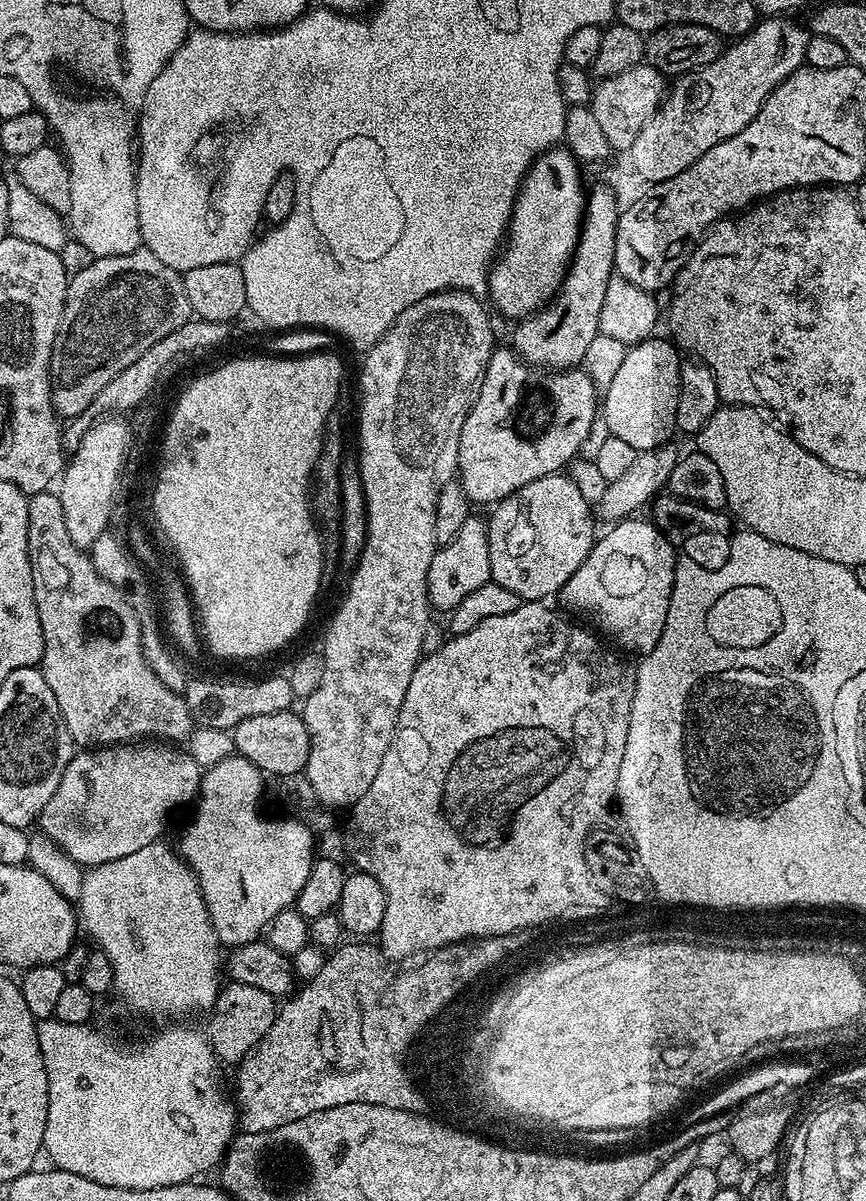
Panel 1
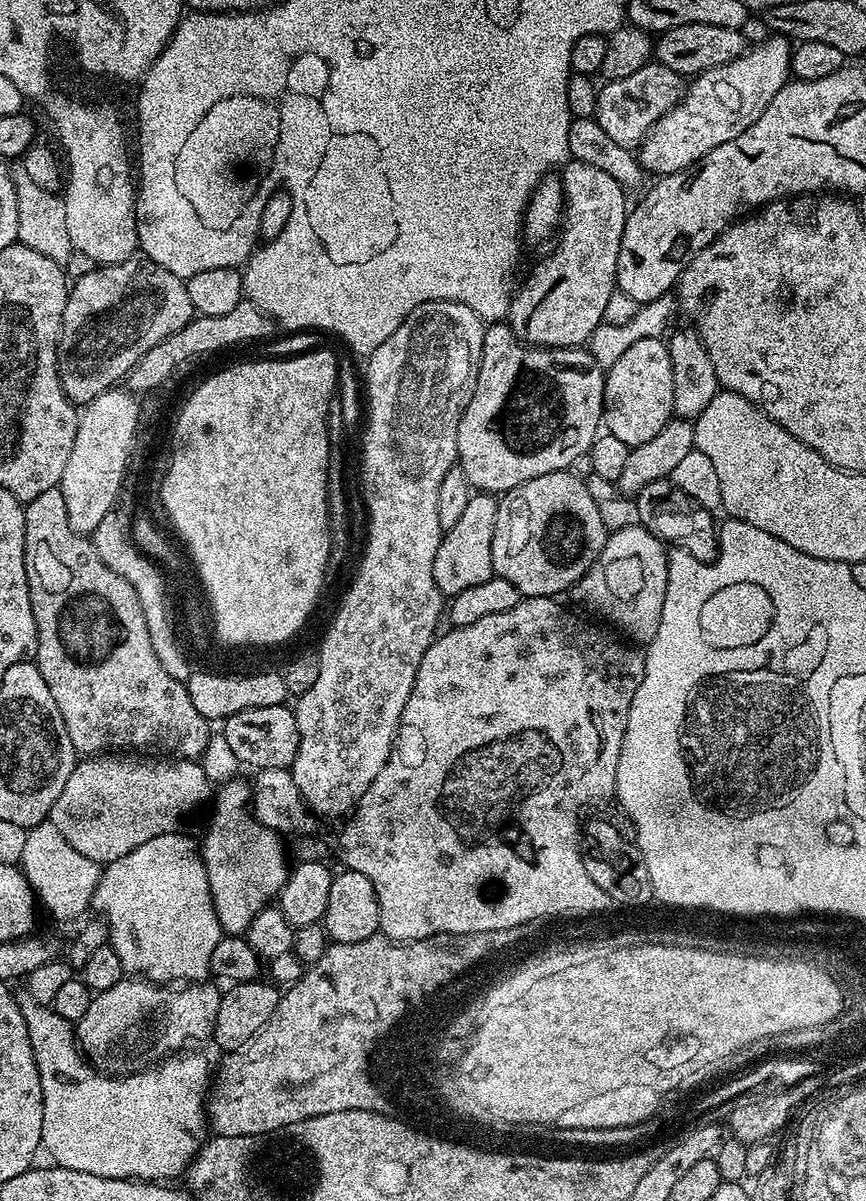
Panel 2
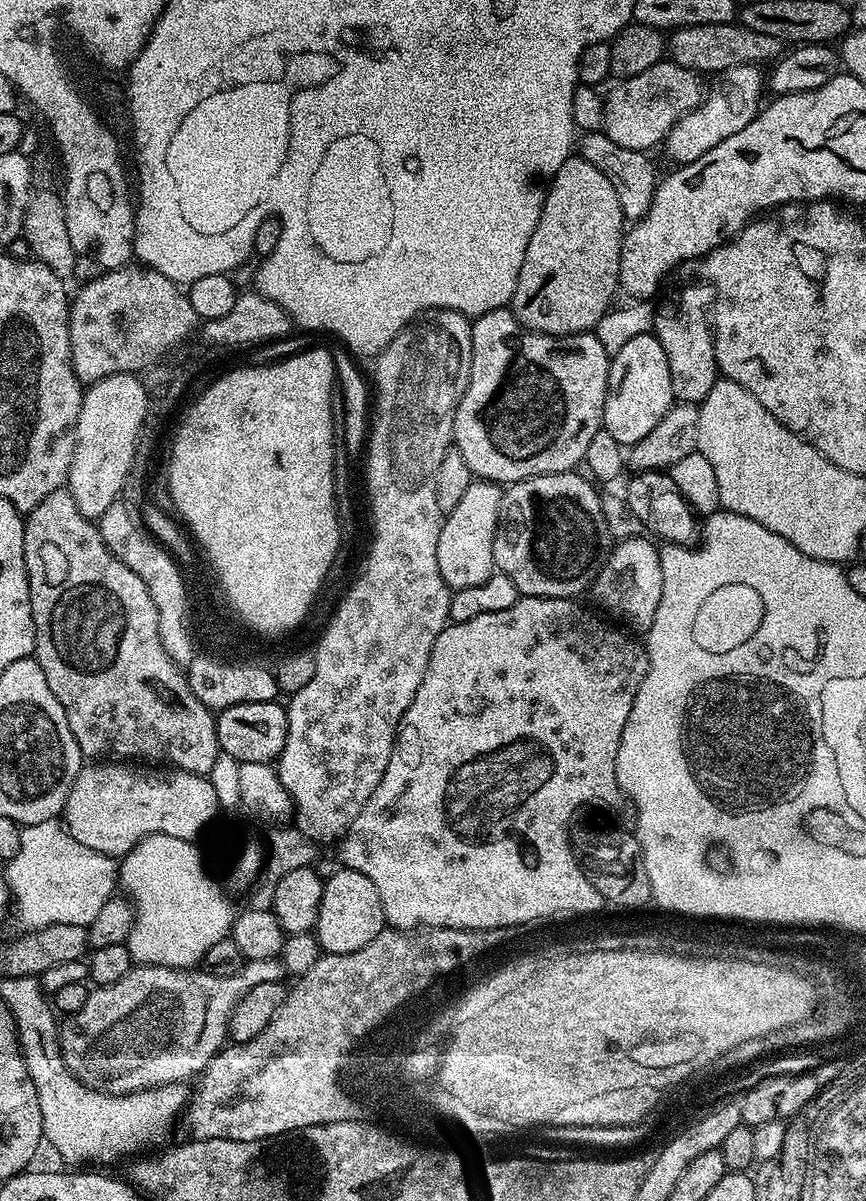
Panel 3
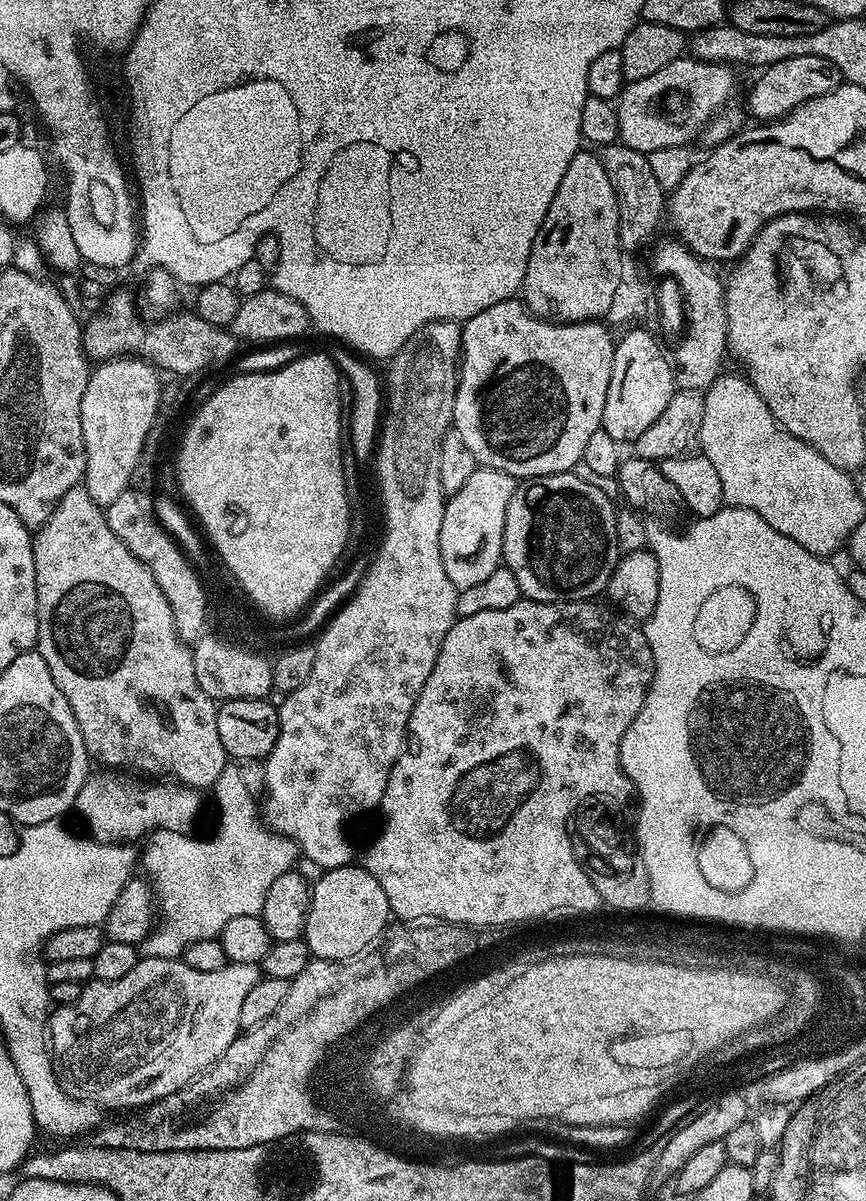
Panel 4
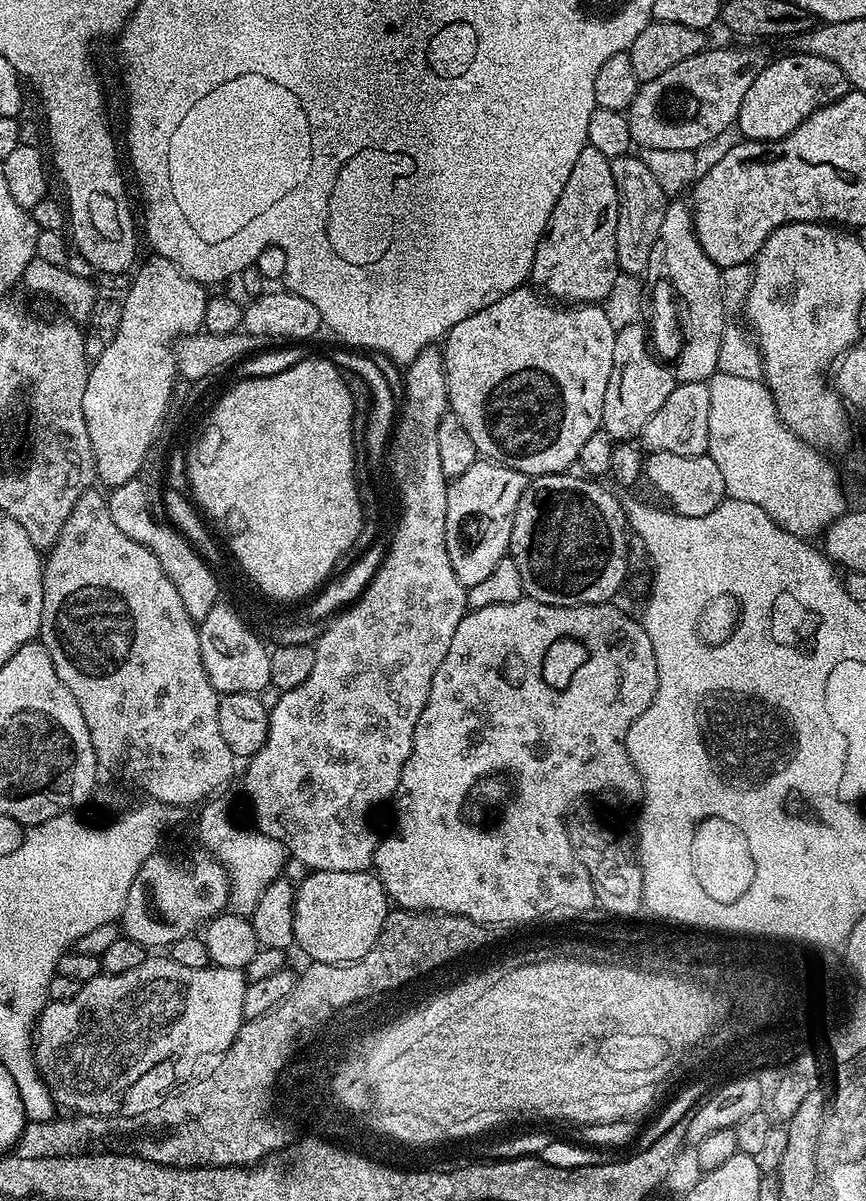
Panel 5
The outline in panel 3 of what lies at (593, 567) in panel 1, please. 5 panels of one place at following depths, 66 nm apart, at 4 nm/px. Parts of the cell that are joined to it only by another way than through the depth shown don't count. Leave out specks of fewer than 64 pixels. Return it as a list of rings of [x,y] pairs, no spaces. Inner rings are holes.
[[[648,538],[619,541],[609,551],[590,592],[596,595],[597,602],[609,612],[609,617],[617,616],[612,618],[629,629],[647,630],[654,622],[654,614],[658,614],[658,602],[662,602],[660,548]]]

